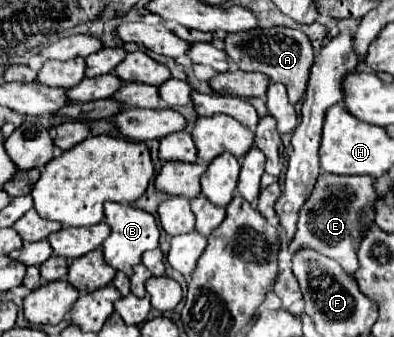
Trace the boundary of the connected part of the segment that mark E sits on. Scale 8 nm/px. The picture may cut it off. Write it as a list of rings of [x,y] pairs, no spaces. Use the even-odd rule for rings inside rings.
[[[327,172],[321,174],[311,198],[307,198],[303,210],[299,212],[297,232],[289,250],[295,252],[299,246],[313,246],[313,250],[335,258],[343,266],[343,270],[355,274],[355,266],[359,266],[355,250],[359,248],[359,238],[363,238],[367,224],[373,220],[375,214],[373,182],[375,180],[367,176],[337,176]]]

